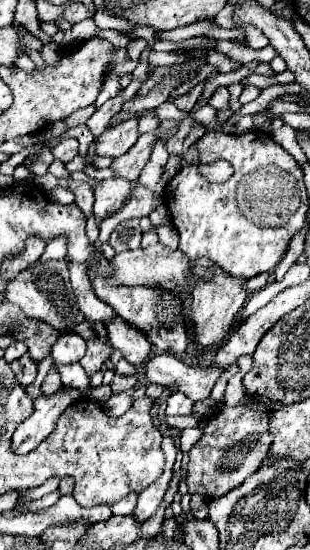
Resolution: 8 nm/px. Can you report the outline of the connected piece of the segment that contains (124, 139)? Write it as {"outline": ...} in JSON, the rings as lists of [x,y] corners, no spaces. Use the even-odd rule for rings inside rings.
{"outline":[[[126,119],[124,123],[112,127],[112,129],[106,129],[102,133],[102,137],[96,139],[96,153],[102,155],[102,157],[120,157],[124,155],[138,139],[140,131],[138,131],[138,123],[136,119]]]}

